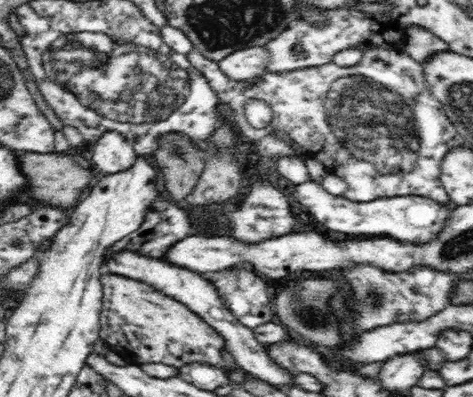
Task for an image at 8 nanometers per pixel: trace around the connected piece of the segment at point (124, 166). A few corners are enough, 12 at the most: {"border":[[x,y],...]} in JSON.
{"border":[[116,131],[93,142],[97,175],[130,170],[138,155]]}

